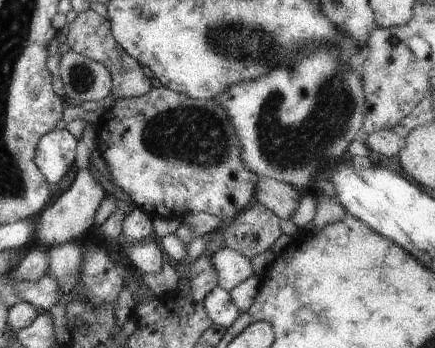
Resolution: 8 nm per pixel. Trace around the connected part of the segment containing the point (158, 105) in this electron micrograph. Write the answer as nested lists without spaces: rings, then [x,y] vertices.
[[[165,86],[151,87],[147,93],[143,93],[141,96],[117,98],[114,100],[113,106],[107,110],[105,109],[97,119],[97,124],[99,127],[95,131],[97,140],[96,149],[105,163],[113,185],[119,187],[129,197],[134,206],[140,208],[153,219],[157,217],[182,219],[189,213],[199,213],[202,211],[203,213],[219,217],[223,221],[223,224],[226,224],[240,210],[246,208],[254,201],[254,187],[259,178],[254,173],[245,169],[241,163],[235,129],[233,129],[233,125],[229,125],[229,117],[225,113],[225,109],[221,109],[221,105],[217,105],[217,101],[213,101],[213,99],[193,99]]]

